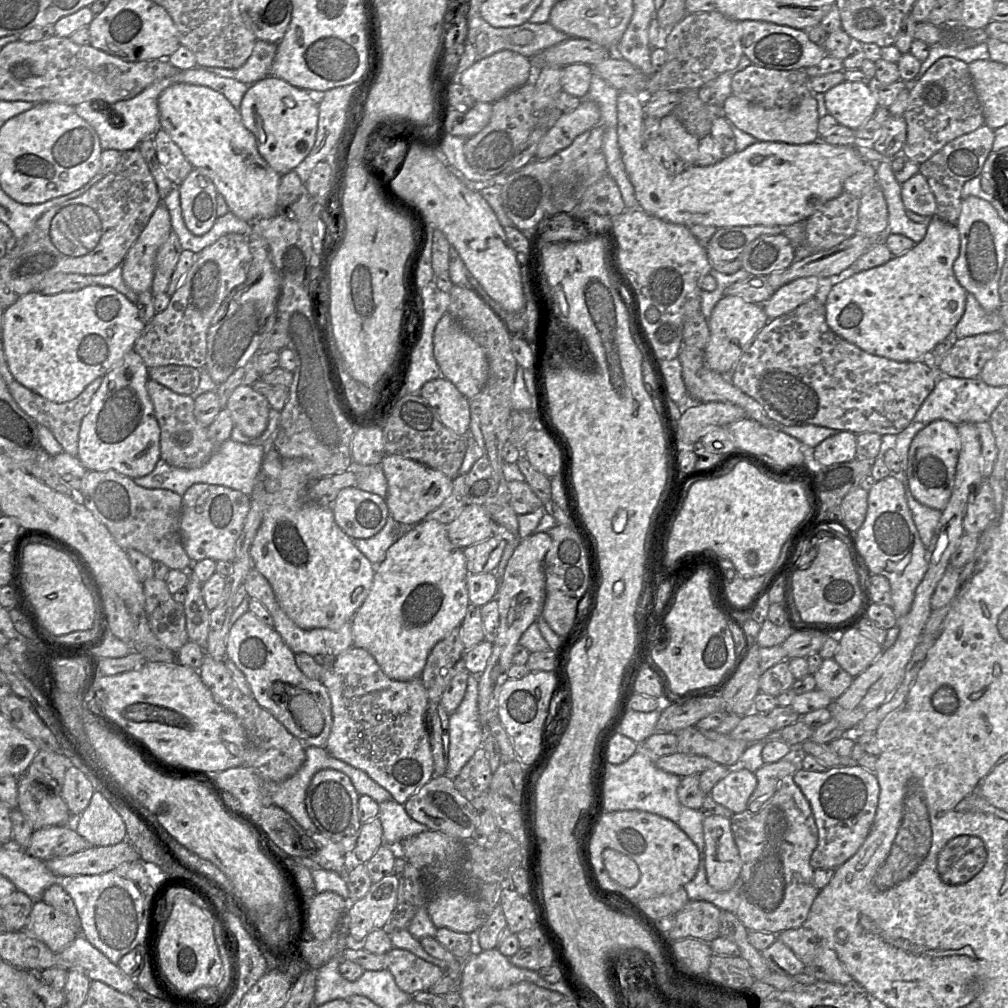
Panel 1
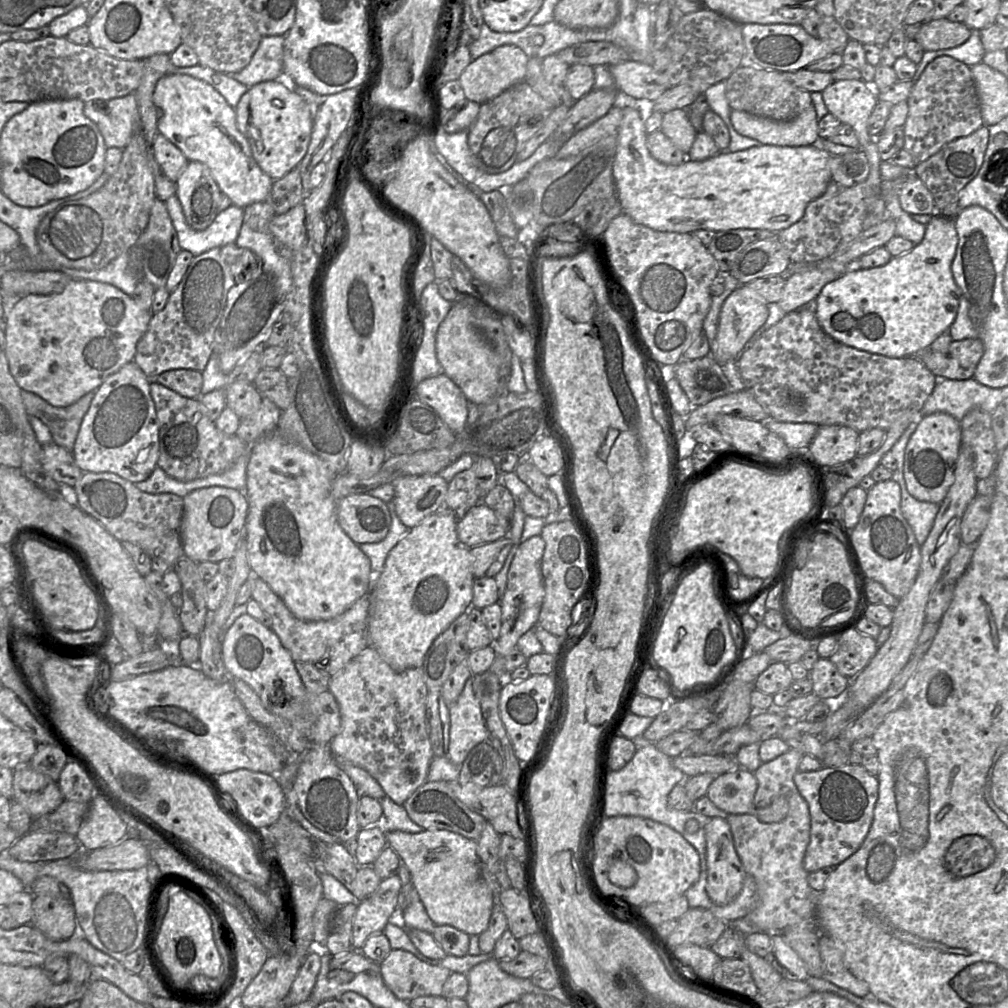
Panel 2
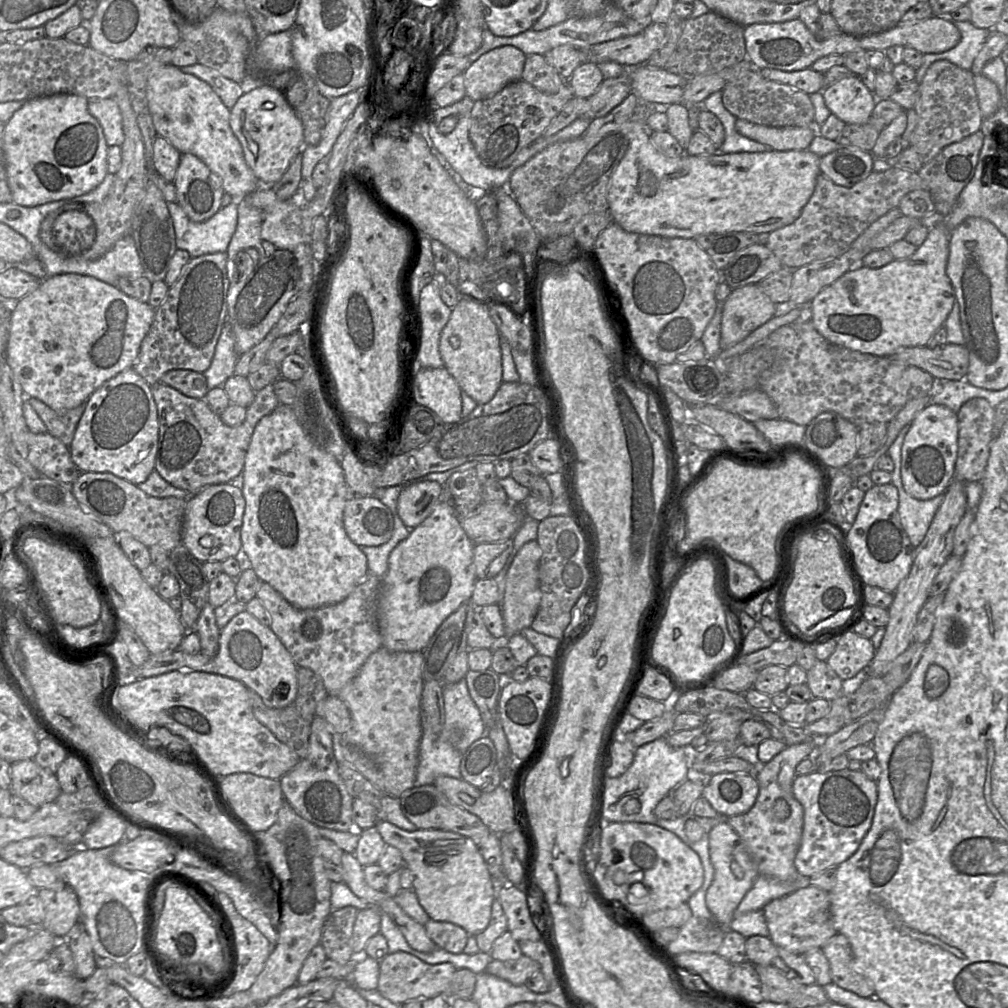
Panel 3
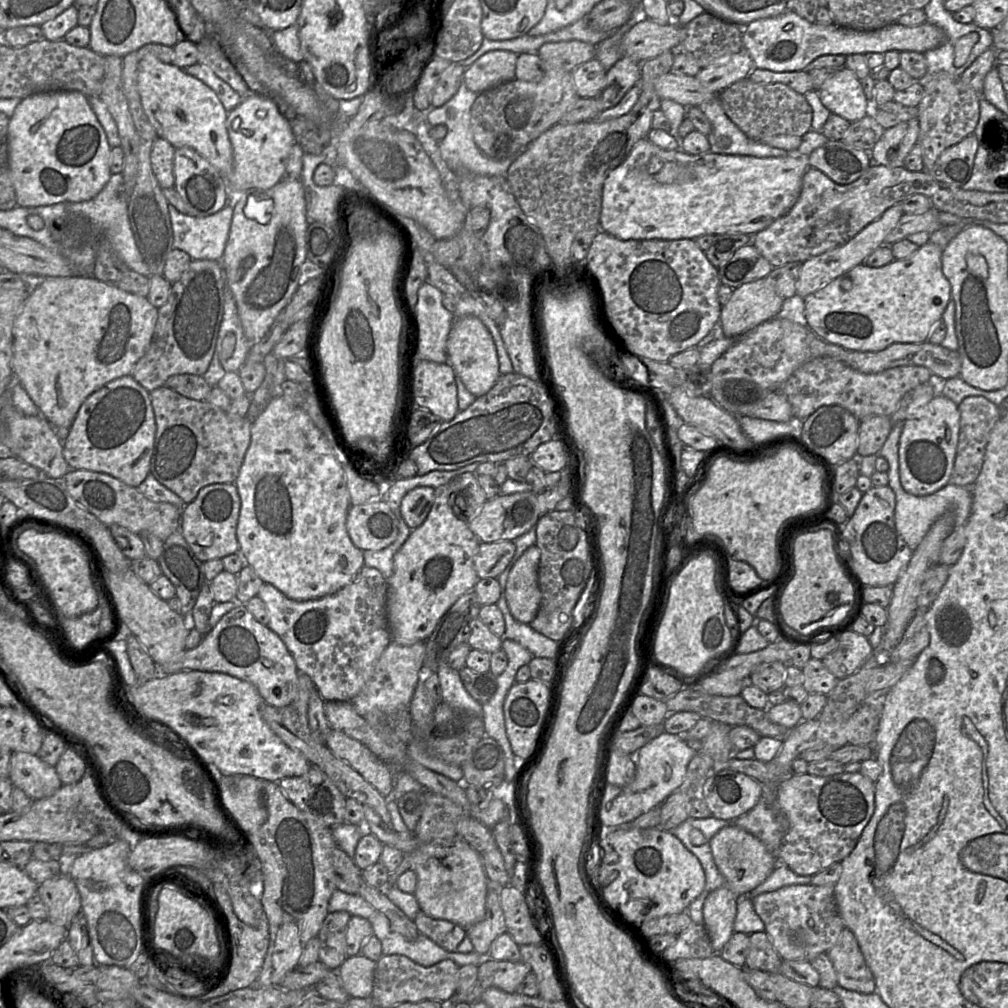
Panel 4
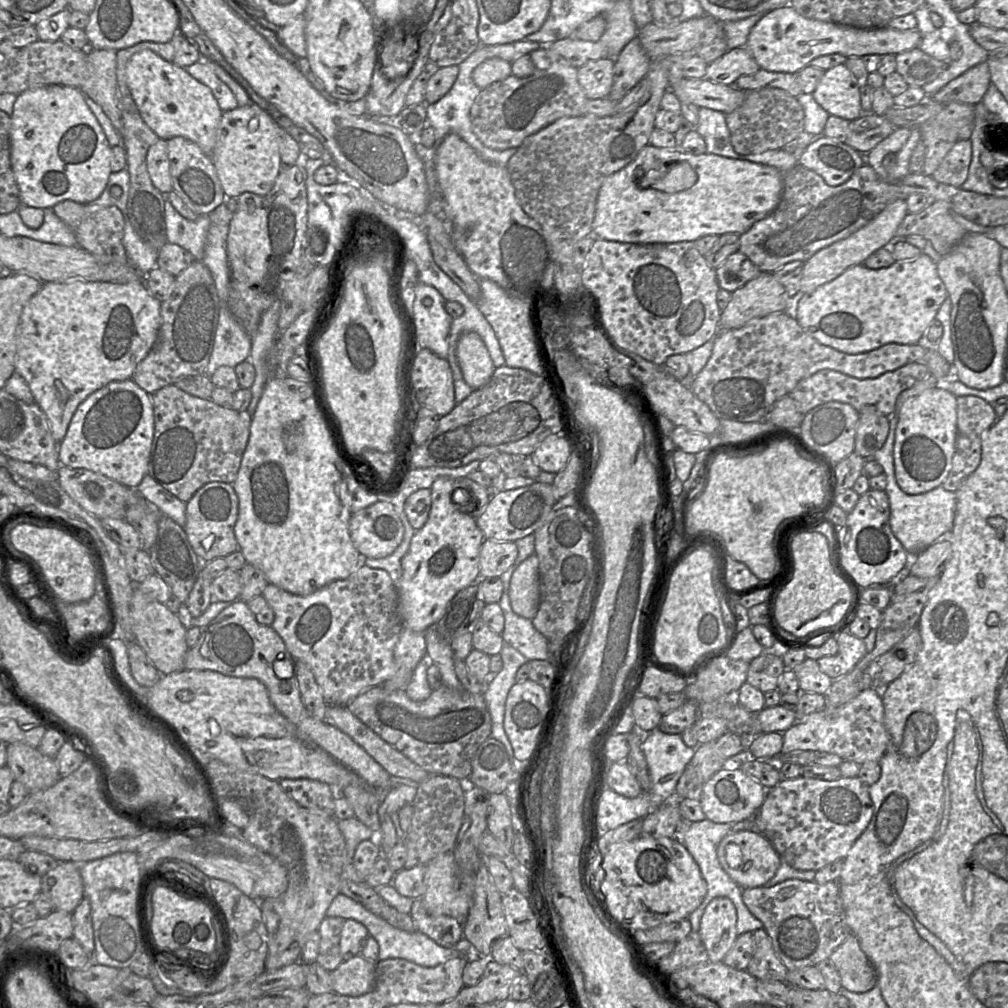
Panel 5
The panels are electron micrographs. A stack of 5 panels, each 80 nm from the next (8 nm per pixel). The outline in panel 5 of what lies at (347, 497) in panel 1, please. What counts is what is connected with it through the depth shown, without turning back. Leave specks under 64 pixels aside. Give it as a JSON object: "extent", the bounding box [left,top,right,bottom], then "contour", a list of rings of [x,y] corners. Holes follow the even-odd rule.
{"extent":[349,500,404,559],"contour":[[[379,500],[351,515],[349,531],[359,553],[375,559],[392,554],[404,537],[404,526],[394,506]]]}

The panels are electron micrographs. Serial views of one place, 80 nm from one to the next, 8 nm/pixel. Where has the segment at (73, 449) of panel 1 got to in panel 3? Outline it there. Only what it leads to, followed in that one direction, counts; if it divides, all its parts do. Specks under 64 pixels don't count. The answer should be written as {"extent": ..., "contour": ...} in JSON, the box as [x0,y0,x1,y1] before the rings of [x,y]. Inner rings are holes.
{"extent":[26,397,86,448],"contour":[[[26,397],[26,400],[46,425],[47,432],[60,439],[69,448],[77,424],[85,410],[86,402],[67,412],[57,412],[35,397]]]}

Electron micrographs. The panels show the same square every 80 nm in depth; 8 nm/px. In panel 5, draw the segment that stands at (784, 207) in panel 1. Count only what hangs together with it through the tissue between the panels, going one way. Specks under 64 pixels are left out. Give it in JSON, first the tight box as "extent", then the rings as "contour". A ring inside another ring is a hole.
{"extent":[593,144,783,244],"contour":[[[648,144],[633,162],[607,177],[601,185],[593,220],[593,236],[620,243],[654,244],[696,241],[707,235],[743,234],[776,209],[783,191],[783,175],[773,166],[709,153],[693,155],[680,148],[657,148]],[[672,162],[687,162],[697,174],[696,183],[673,194],[651,188],[654,180],[666,174]]]}

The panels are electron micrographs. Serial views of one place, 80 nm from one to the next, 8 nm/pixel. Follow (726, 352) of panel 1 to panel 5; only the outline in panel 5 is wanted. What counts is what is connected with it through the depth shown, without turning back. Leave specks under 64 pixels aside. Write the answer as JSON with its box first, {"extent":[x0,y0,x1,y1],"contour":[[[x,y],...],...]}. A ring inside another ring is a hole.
{"extent":[720,272,791,329],"contour":[[[762,272],[732,292],[731,300],[720,313],[720,328],[736,329],[771,313],[783,313],[788,298],[791,297],[773,273]]]}

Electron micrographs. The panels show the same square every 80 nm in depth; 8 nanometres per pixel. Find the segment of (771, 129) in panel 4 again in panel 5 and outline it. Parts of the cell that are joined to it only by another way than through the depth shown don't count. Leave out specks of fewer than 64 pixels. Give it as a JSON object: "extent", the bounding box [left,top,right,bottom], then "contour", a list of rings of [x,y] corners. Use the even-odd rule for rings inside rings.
{"extent":[726,88,804,155],"contour":[[[780,88],[745,91],[743,103],[729,114],[726,124],[734,150],[741,155],[759,154],[782,149],[794,142],[804,131],[804,110],[797,98]]]}

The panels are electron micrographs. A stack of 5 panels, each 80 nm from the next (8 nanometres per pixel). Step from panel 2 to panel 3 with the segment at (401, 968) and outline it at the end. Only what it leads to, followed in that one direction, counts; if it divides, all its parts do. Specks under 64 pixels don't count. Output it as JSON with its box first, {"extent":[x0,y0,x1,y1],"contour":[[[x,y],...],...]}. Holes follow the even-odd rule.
{"extent":[377,951,455,1005],"contour":[[[403,951],[389,953],[379,962],[377,990],[384,998],[398,1005],[417,998],[445,995],[455,971],[451,963],[431,965]]]}

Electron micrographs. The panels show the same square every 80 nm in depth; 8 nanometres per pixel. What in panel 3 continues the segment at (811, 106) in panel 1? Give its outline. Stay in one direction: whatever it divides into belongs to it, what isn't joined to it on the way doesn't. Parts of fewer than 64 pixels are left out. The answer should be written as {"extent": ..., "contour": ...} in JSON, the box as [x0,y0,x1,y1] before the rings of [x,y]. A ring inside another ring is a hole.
{"extent":[736,119,817,150],"contour":[[[736,119],[737,132],[749,139],[770,146],[772,150],[807,150],[817,133],[814,125],[808,127],[769,127]]]}

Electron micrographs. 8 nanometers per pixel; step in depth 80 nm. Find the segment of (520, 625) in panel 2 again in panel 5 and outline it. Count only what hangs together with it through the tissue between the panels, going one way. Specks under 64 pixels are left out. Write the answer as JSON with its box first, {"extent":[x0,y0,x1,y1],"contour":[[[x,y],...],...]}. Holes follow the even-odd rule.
{"extent":[508,553,540,620],"contour":[[[535,553],[527,557],[513,572],[508,589],[512,610],[531,620],[535,617],[540,602],[538,565]]]}

